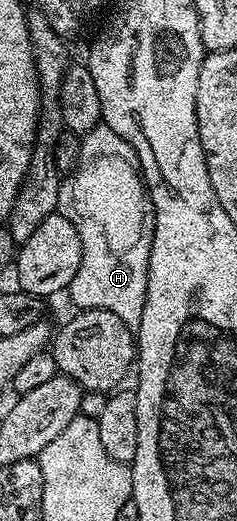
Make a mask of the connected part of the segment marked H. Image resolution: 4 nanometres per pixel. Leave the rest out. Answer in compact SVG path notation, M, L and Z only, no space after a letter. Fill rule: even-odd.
M103 123L96 128L83 134L80 143L80 157L76 161L74 176L65 176L60 183L58 191L57 210L64 217L68 217L74 223L74 227L78 231L78 239L82 243L82 263L78 263L78 275L74 275L71 285L68 286L67 296L72 296L72 301L77 306L77 310L101 309L102 311L110 311L114 315L118 315L118 319L122 319L122 323L126 323L126 327L135 330L140 325L142 319L142 307L146 307L146 287L148 286L148 264L150 263L150 247L152 246L152 236L156 230L156 216L152 214L152 201L148 197L148 186L144 184L144 178L138 168L136 162L136 153L130 147L130 143L126 139L122 139L122 135L118 135L111 129L109 125Z

